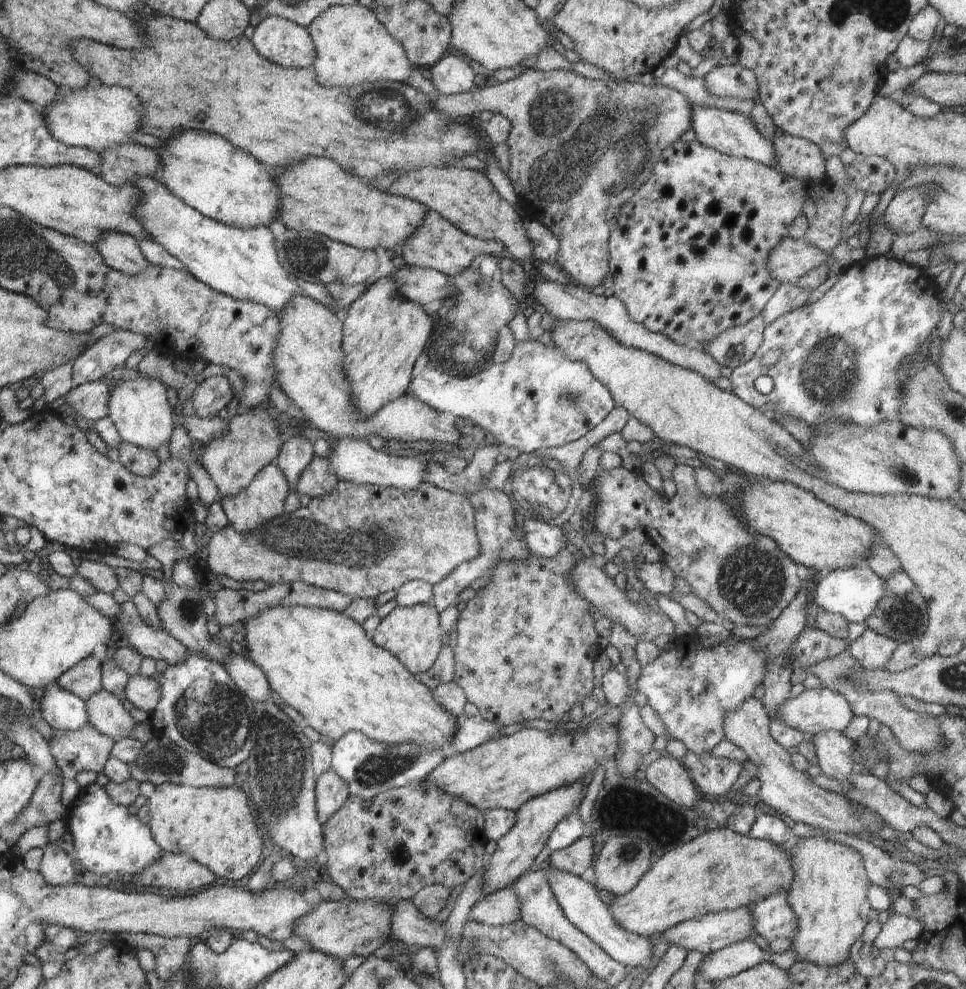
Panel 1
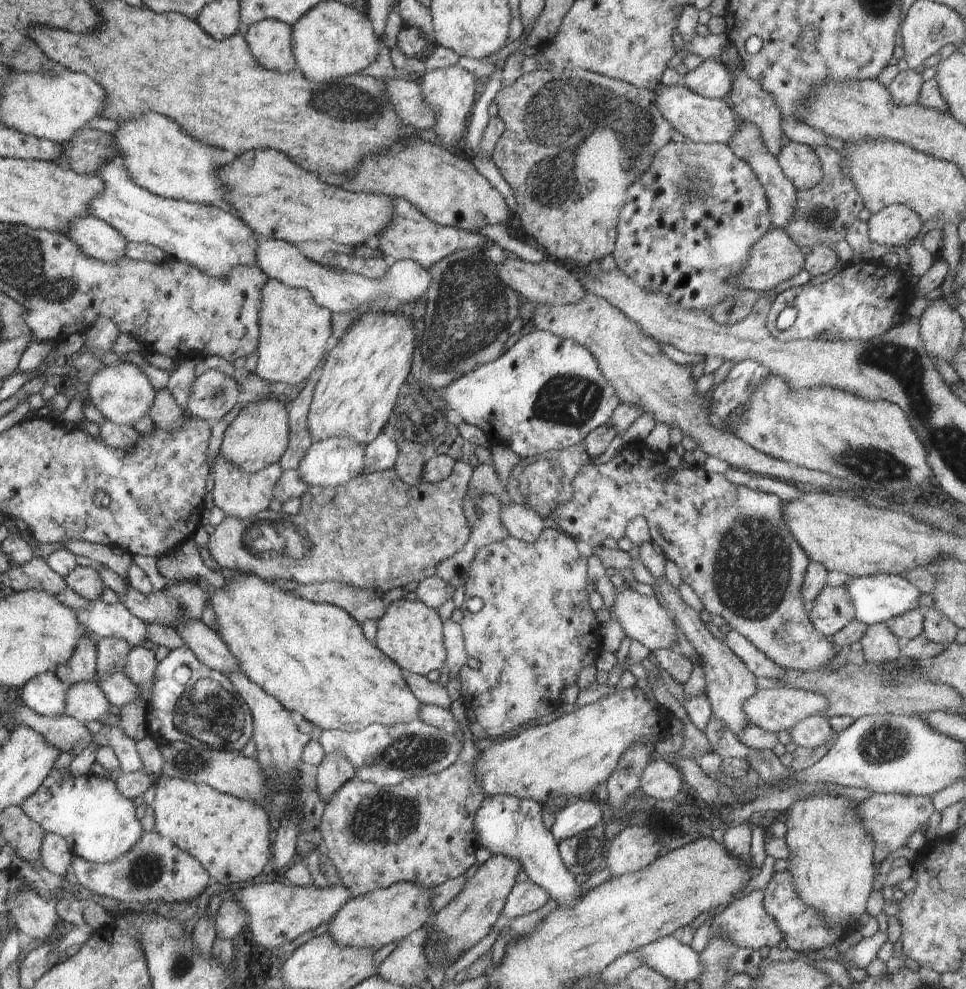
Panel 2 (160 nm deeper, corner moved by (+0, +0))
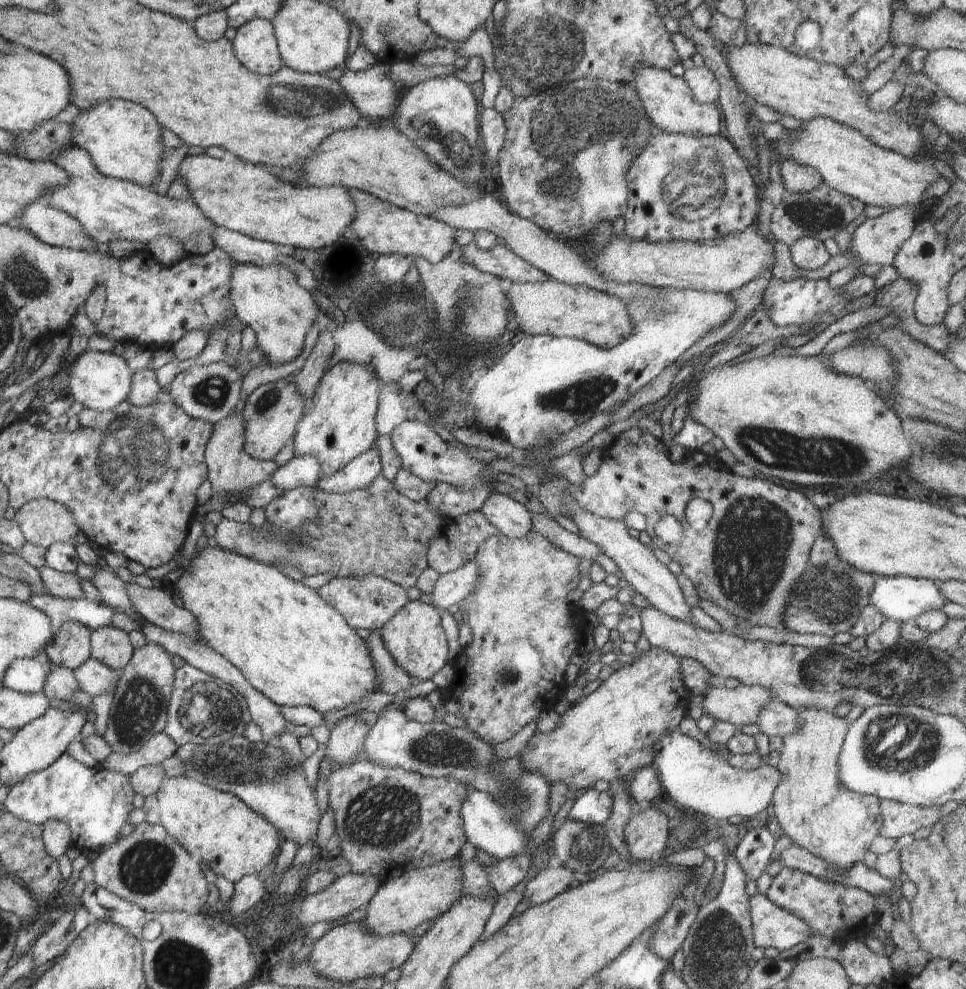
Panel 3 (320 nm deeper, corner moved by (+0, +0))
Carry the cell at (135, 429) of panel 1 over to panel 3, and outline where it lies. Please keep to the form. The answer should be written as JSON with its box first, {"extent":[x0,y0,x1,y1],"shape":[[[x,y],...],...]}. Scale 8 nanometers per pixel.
{"extent":[66,349,132,415],"shape":[[[86,349],[81,355],[74,357],[67,366],[66,393],[71,394],[74,402],[95,411],[114,411],[118,415],[129,415],[132,404],[127,402],[131,389],[132,371],[120,355],[95,349]]]}

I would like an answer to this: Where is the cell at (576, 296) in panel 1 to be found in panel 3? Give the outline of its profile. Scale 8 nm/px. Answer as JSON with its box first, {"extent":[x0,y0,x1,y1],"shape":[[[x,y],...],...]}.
{"extent":[461,241,548,283],"shape":[[[498,241],[490,250],[482,250],[476,243],[461,248],[461,260],[474,265],[476,270],[490,273],[506,280],[506,283],[535,283],[548,279],[533,264],[526,262],[521,256],[514,254],[508,245]]]}

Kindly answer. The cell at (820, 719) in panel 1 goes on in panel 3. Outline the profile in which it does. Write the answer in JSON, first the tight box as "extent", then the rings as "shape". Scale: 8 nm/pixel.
{"extent":[702,682,776,728],"shape":[[[718,682],[703,695],[702,710],[716,721],[741,728],[745,724],[754,724],[758,711],[772,699],[776,699],[773,694],[758,685],[740,684],[727,688]]]}

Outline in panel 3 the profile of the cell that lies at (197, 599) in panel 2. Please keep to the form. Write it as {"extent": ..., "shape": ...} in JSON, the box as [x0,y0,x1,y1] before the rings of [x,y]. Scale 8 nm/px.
{"extent":[91,568,138,613],"shape":[[[110,568],[98,569],[91,580],[94,588],[98,590],[102,603],[110,606],[116,612],[138,613],[130,602],[129,594],[122,582]]]}

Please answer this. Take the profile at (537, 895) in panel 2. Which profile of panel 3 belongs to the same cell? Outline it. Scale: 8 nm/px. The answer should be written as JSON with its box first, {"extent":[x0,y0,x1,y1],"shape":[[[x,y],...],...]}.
{"extent":[523,865,576,906],"shape":[[[564,865],[556,868],[548,866],[525,886],[523,898],[530,900],[530,906],[552,900],[568,889],[575,877],[576,873]]]}

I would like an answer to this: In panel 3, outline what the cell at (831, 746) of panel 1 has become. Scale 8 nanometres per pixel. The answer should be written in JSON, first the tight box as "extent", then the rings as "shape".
{"extent":[756,699,801,737],"shape":[[[778,699],[768,701],[757,714],[756,726],[762,734],[769,737],[788,736],[800,728],[801,721],[797,710],[780,702]]]}

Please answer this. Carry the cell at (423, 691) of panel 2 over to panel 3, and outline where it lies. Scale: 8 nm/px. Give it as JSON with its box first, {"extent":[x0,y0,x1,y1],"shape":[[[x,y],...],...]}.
{"extent":[364,631,420,694],"shape":[[[370,631],[364,642],[369,650],[373,669],[376,671],[378,692],[396,694],[400,690],[410,688],[411,684],[416,685],[420,682],[395,663],[378,631]]]}

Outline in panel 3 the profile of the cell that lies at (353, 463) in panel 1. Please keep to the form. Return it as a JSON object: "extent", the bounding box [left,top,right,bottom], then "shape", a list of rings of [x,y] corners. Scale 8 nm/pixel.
{"extent":[270,456,322,491],"shape":[[[313,456],[292,457],[270,476],[271,483],[280,491],[296,487],[316,487],[322,478],[319,462]]]}

